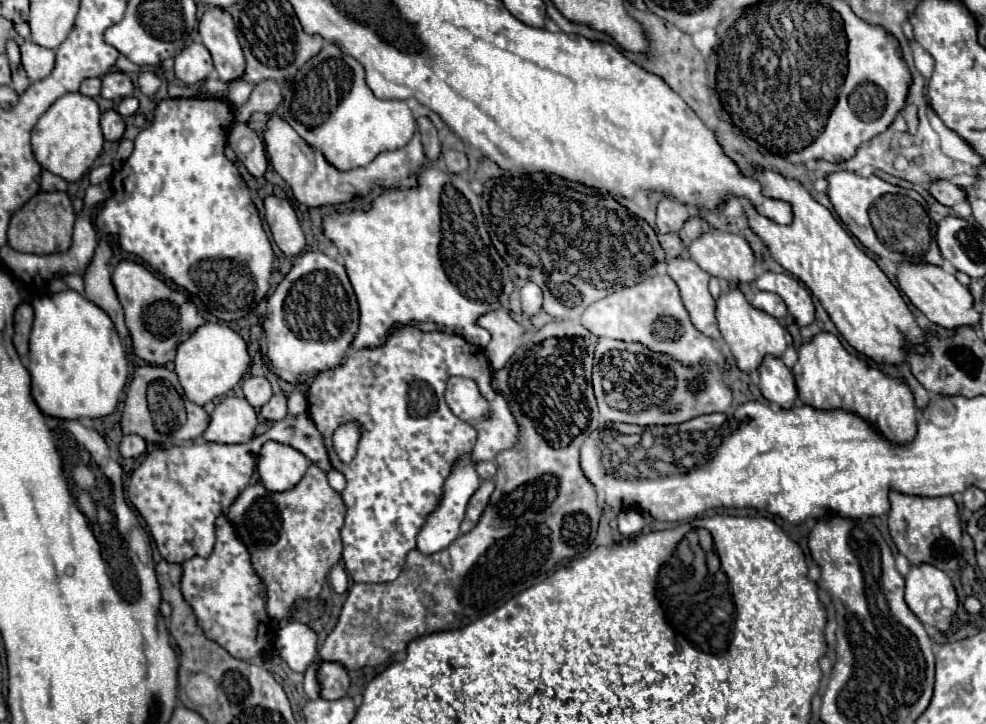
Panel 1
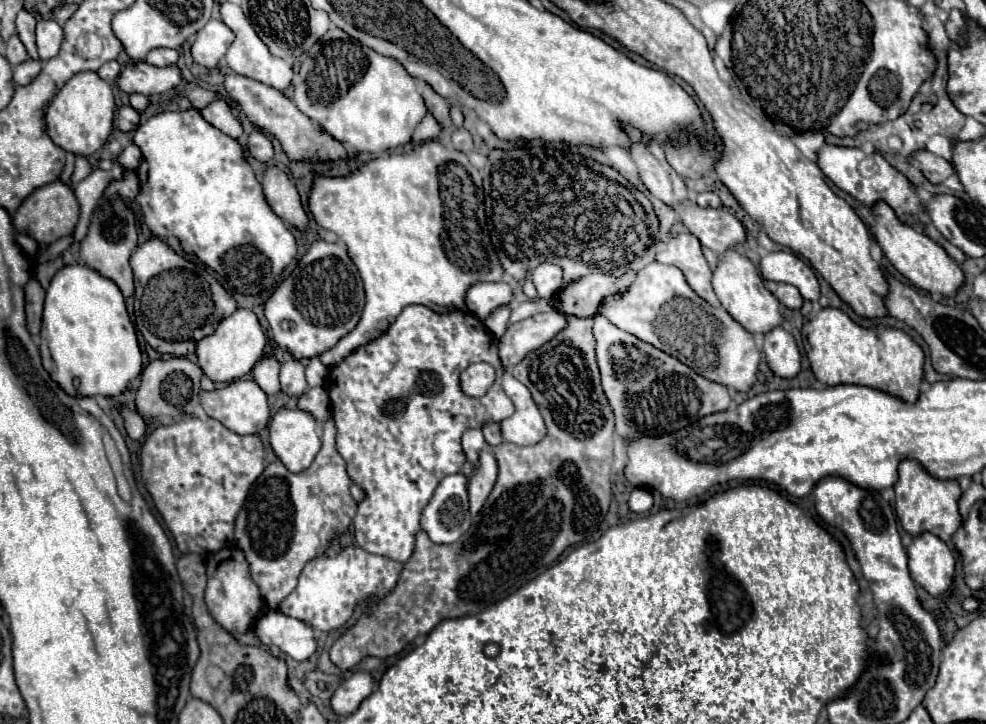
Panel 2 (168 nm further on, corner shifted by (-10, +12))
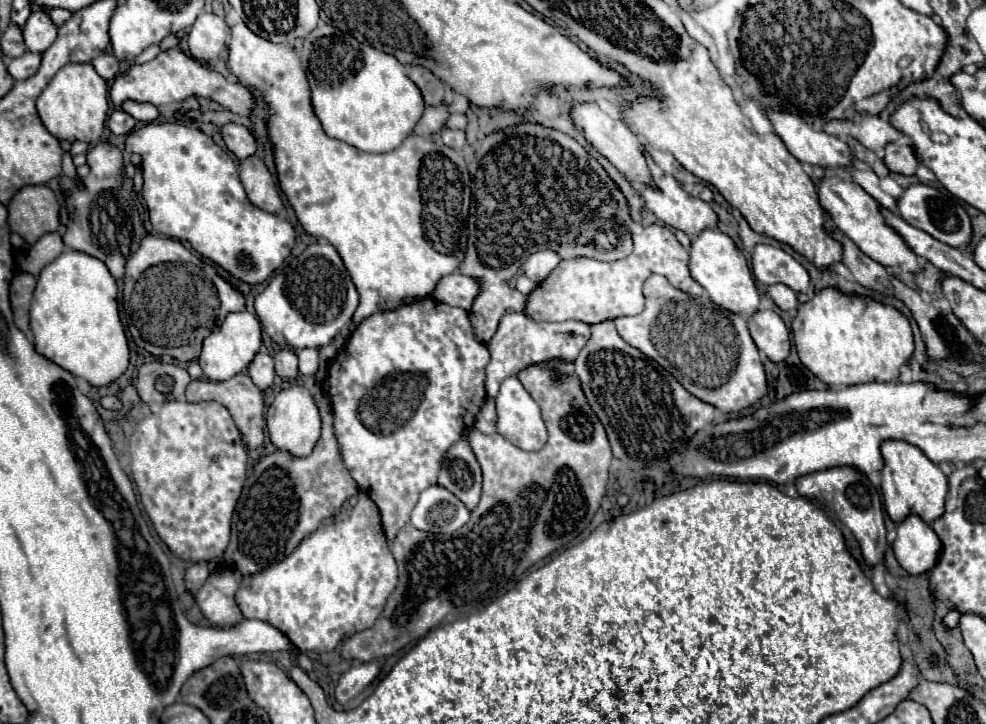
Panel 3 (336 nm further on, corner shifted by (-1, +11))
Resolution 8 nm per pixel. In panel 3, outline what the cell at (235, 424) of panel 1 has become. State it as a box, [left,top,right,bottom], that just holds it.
[187,373,265,449]

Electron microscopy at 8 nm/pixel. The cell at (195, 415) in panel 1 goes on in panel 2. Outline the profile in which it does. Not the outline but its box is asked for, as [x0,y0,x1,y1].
[136,358,202,418]

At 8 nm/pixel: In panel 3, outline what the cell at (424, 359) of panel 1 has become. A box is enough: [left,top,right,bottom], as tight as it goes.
[327,297,489,541]

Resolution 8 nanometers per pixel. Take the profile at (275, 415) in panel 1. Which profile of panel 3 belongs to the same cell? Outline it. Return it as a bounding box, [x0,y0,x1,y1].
[275,349,299,379]

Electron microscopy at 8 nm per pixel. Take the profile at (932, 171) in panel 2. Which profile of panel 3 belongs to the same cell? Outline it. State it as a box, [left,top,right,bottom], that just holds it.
[883,143,919,175]

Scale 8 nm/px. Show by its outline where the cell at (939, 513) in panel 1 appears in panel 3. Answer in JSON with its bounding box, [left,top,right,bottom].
[881,441,947,523]

